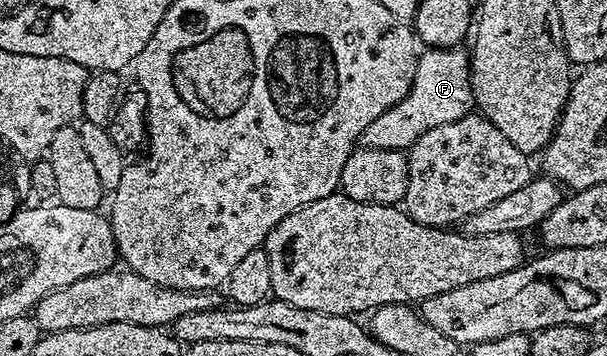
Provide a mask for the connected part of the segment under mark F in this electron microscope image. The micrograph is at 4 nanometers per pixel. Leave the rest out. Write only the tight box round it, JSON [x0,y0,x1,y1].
[359,46,472,152]

